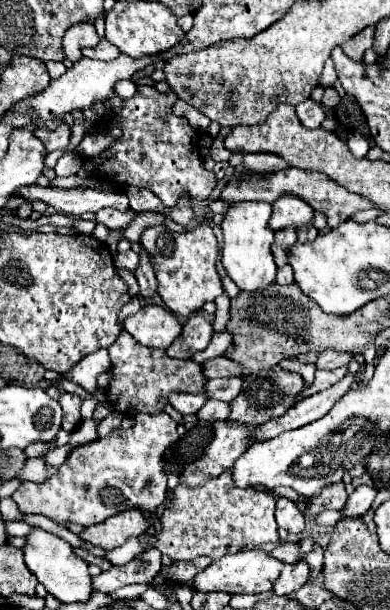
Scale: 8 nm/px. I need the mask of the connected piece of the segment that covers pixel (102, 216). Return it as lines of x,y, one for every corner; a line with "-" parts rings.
101,209
97,213
97,221
103,223
105,227
109,227
109,229
125,229
125,227
129,227
129,223
123,223
123,219
125,219
125,213
115,211
115,209

